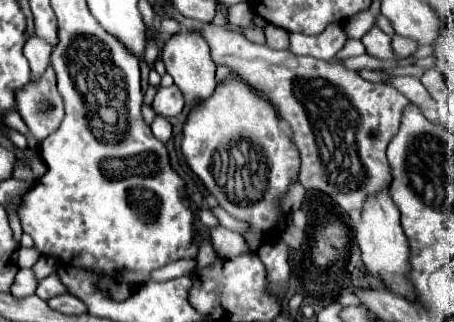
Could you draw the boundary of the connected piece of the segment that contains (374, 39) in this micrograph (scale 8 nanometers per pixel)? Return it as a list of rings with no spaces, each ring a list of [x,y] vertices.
[[[372,26],[372,30],[368,30],[362,36],[362,44],[366,46],[370,56],[376,56],[380,60],[402,60],[402,58],[394,56],[392,46],[390,46],[390,36],[384,34],[378,26]]]

